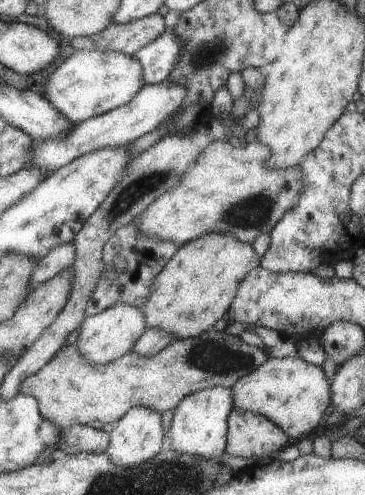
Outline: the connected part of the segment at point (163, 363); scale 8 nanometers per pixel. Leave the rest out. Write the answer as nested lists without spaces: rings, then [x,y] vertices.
[[[212,329],[194,337],[176,339],[150,357],[130,351],[102,365],[90,363],[75,343],[64,345],[46,367],[26,377],[20,394],[37,397],[42,417],[53,421],[60,429],[88,425],[92,421],[112,423],[134,406],[150,407],[162,413],[176,408],[182,397],[192,392],[212,386],[232,388],[237,380],[252,373],[267,358],[258,347]]]

